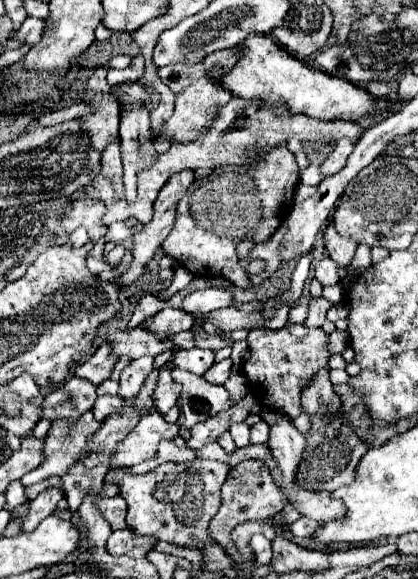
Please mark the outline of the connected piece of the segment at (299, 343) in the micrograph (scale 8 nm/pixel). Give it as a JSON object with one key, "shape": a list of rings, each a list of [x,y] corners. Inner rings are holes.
{"shape":[[[286,325],[278,331],[270,329],[254,329],[248,335],[250,359],[242,365],[246,373],[250,391],[260,399],[260,403],[268,409],[278,409],[280,413],[296,419],[300,415],[300,393],[312,383],[320,369],[328,367],[330,347],[328,335],[322,329],[310,329],[306,325]]]}

